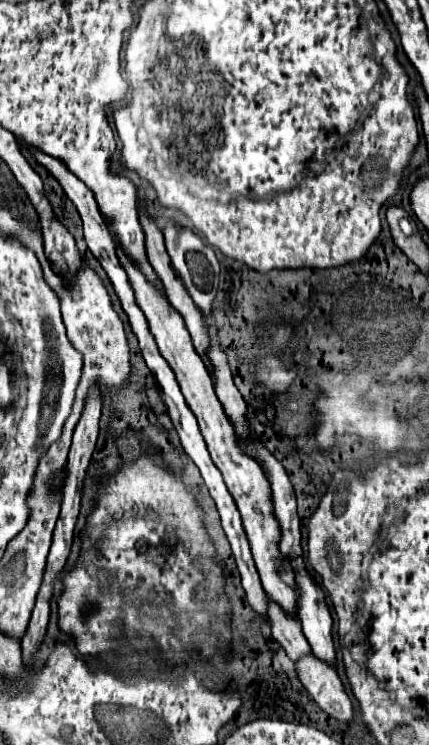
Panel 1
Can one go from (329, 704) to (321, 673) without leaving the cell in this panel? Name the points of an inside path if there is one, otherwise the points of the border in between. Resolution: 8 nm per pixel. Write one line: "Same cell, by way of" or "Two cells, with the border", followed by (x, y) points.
Same cell, by way of (328, 684)

